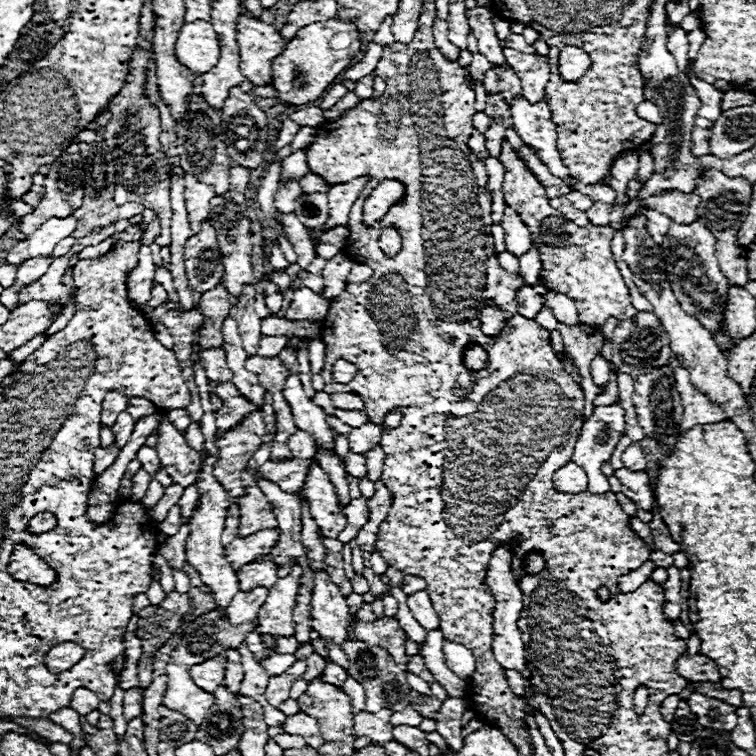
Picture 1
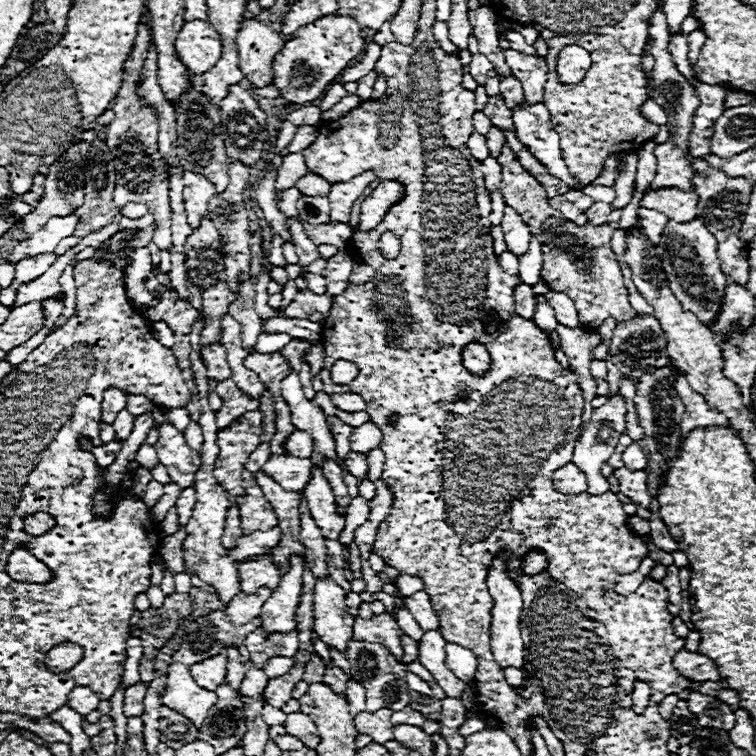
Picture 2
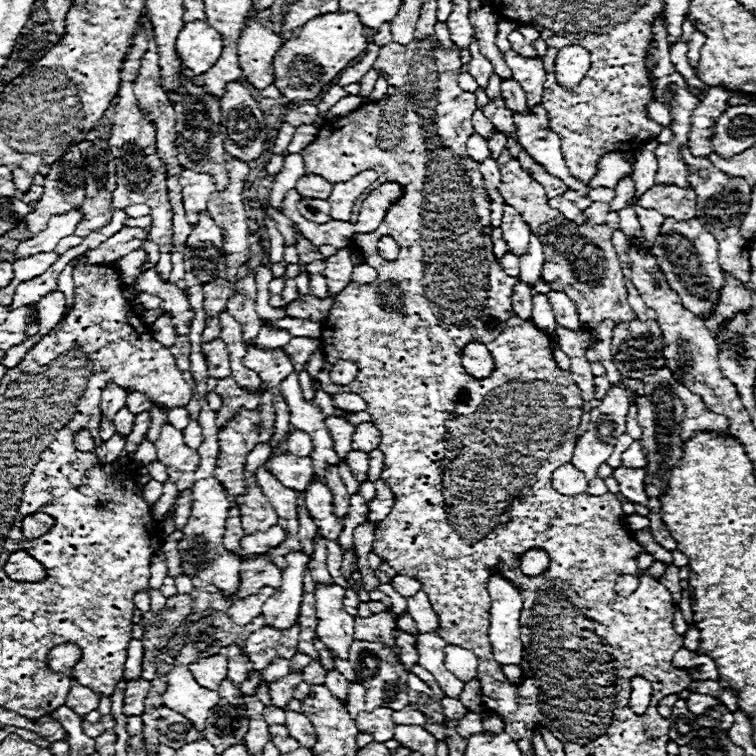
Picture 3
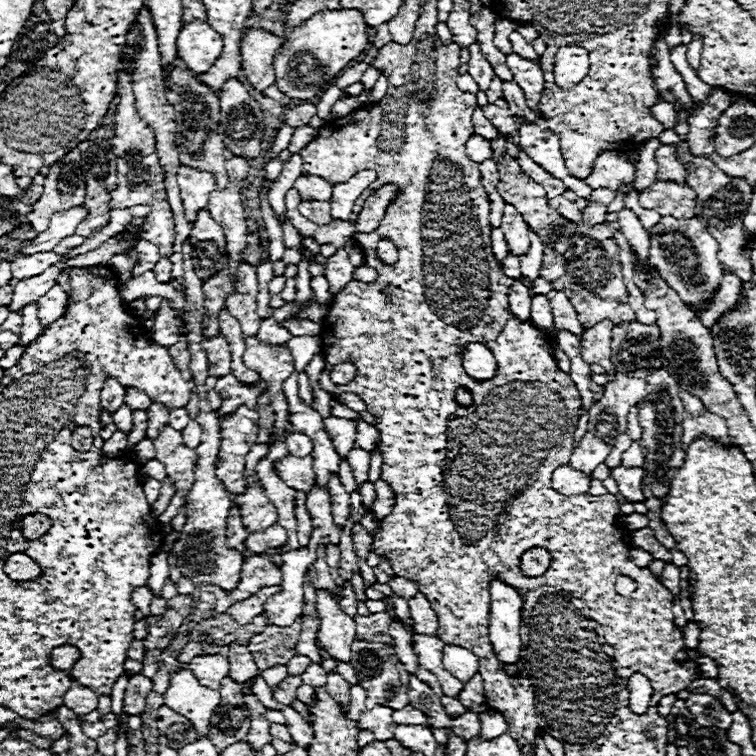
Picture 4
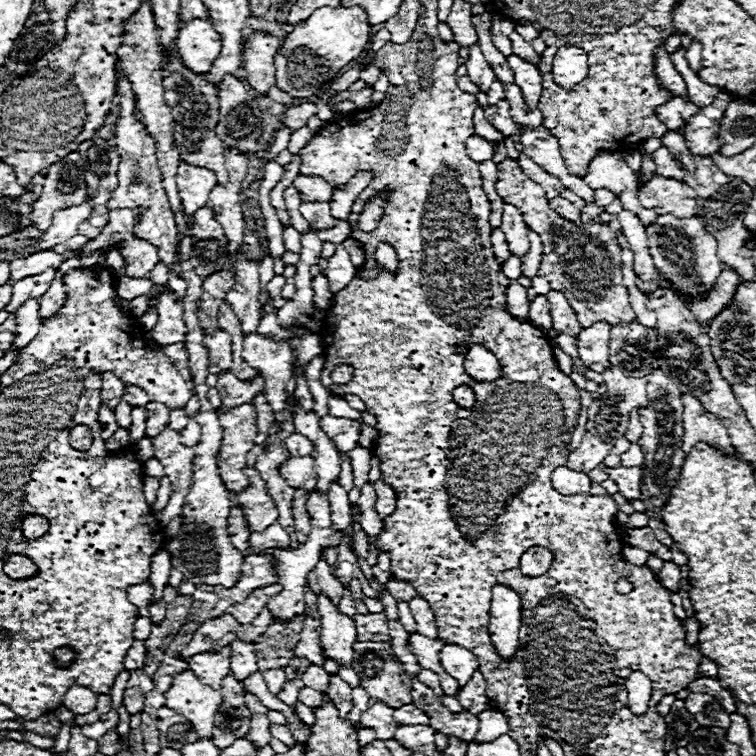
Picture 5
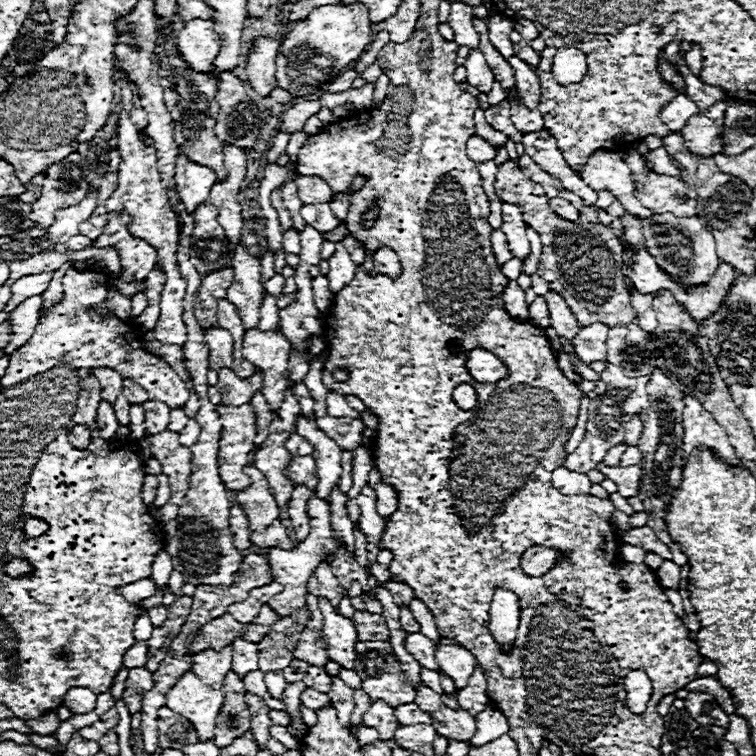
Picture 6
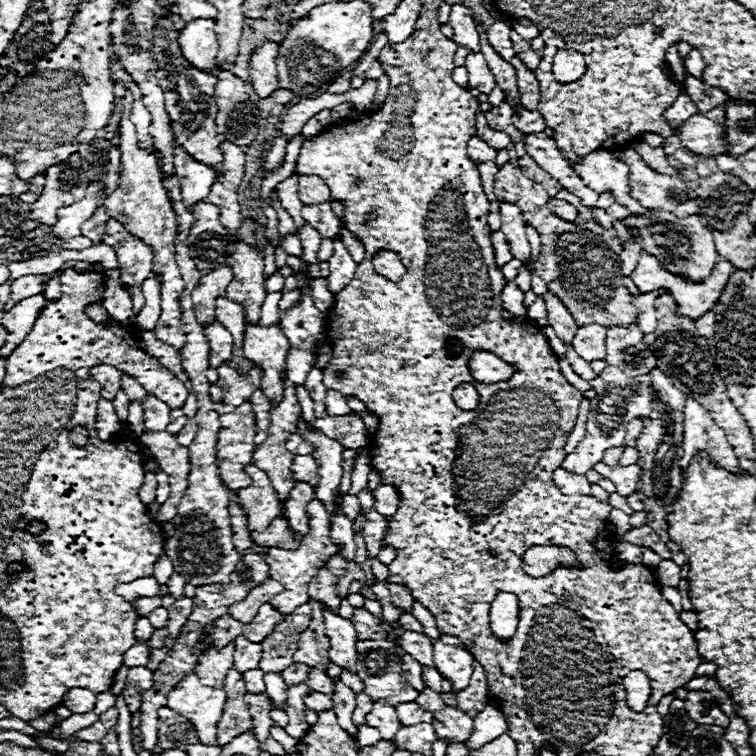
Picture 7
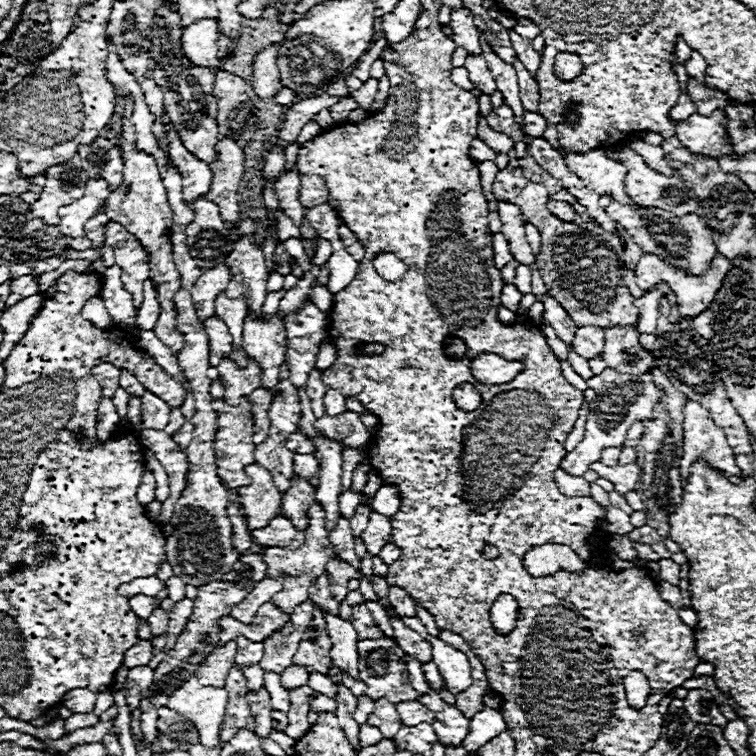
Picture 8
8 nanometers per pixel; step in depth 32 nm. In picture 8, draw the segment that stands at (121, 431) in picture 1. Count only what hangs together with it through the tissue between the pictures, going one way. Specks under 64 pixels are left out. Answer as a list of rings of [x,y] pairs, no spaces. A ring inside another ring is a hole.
[[[118,386],[118,390],[114,392],[112,400],[114,400],[114,406],[116,406],[118,414],[124,418],[126,416],[126,408],[128,408],[128,392],[122,386]]]

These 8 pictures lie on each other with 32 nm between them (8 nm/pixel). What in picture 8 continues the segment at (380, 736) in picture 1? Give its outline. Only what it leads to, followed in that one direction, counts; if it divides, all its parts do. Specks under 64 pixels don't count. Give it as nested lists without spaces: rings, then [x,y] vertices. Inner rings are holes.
[[[386,698],[376,700],[376,708],[374,708],[374,712],[370,714],[368,724],[380,728],[380,732],[384,734],[384,738],[394,738],[396,732],[404,726],[404,724],[400,722],[400,718],[398,718],[396,704],[388,702]]]

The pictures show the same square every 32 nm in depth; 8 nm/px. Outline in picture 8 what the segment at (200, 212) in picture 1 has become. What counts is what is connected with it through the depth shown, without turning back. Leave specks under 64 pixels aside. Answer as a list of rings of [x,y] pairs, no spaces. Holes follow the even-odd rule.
[[[172,122],[166,124],[166,134],[168,134],[170,154],[174,158],[174,164],[178,166],[180,174],[184,176],[184,180],[182,180],[184,200],[188,200],[188,204],[192,204],[196,200],[196,196],[204,196],[210,190],[212,172],[206,162],[202,162],[200,158],[196,158],[192,152],[188,152],[184,148]]]

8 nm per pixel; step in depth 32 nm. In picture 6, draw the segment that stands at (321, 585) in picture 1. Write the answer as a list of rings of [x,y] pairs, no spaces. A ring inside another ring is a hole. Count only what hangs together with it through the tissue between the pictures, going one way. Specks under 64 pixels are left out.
[[[318,600],[318,602],[324,616],[324,640],[328,642],[330,660],[340,664],[342,668],[354,670],[354,662],[356,662],[354,644],[358,642],[354,622],[350,618],[336,614],[336,610],[326,600]]]

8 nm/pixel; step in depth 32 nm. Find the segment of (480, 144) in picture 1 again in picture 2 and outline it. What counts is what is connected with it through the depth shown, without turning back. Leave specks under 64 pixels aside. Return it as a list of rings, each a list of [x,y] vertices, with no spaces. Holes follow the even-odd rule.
[[[474,132],[472,136],[470,136],[470,140],[468,140],[468,152],[470,152],[470,156],[474,156],[476,160],[486,160],[488,156],[490,156],[490,150],[488,150],[488,146],[486,146],[486,138],[482,136],[482,134],[478,134],[478,132]]]

